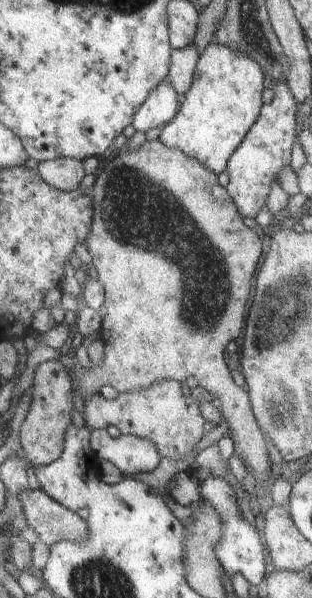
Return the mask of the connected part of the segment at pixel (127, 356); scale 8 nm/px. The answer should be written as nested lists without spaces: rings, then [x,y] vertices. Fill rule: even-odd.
[[[159,139],[155,141],[146,141],[144,147],[138,148],[137,151],[128,153],[122,150],[121,154],[114,158],[114,161],[109,161],[106,164],[106,169],[103,169],[101,174],[96,177],[94,185],[92,186],[92,196],[94,200],[94,217],[93,229],[86,239],[86,250],[91,257],[91,262],[97,270],[99,280],[103,286],[104,291],[104,307],[102,310],[102,327],[100,329],[101,339],[105,343],[105,360],[100,364],[94,364],[91,361],[90,368],[84,368],[77,362],[73,350],[65,358],[68,369],[80,387],[76,394],[86,399],[88,396],[98,394],[104,385],[111,385],[119,393],[131,392],[134,390],[143,390],[157,384],[164,380],[186,381],[186,379],[195,379],[197,385],[203,387],[213,398],[219,402],[218,410],[223,415],[223,419],[227,424],[227,435],[231,438],[234,445],[234,454],[241,461],[247,474],[253,477],[254,484],[258,487],[268,489],[270,481],[276,478],[273,472],[273,467],[270,466],[270,459],[268,459],[268,447],[266,447],[266,439],[263,431],[257,422],[257,416],[254,415],[251,399],[248,395],[249,390],[244,391],[234,383],[230,369],[226,361],[224,361],[224,353],[230,341],[242,335],[245,328],[245,322],[248,318],[248,310],[246,305],[250,301],[252,295],[252,281],[257,279],[257,273],[260,270],[260,259],[264,255],[262,249],[262,240],[256,231],[253,231],[244,223],[244,218],[238,211],[237,205],[230,195],[227,188],[222,187],[218,183],[218,174],[214,173],[208,166],[199,162],[193,157],[188,157],[181,149],[171,148],[164,145]]]

